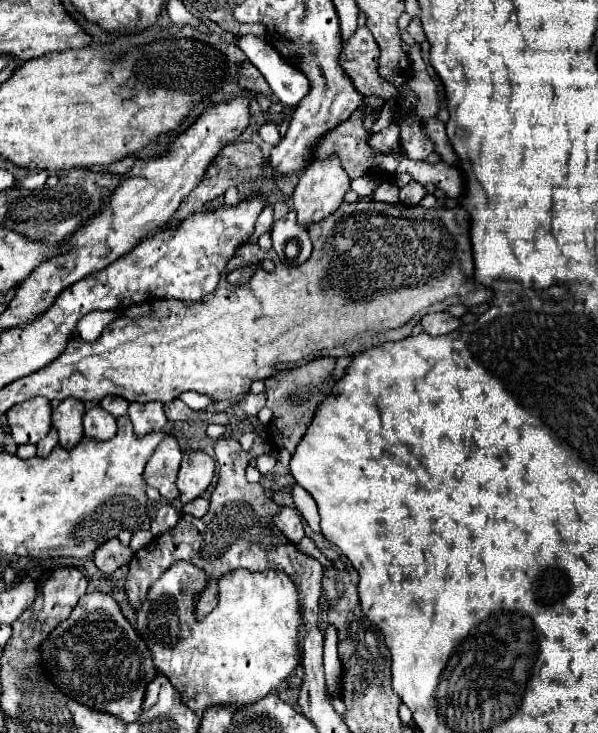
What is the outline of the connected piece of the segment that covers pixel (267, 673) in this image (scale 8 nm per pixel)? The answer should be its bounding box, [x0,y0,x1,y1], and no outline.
[135,560,301,712]

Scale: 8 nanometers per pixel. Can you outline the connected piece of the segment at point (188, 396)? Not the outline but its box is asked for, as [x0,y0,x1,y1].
[180,391,215,410]

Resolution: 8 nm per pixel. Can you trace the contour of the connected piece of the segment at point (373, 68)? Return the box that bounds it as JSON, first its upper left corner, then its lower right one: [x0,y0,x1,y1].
[339,26,397,96]

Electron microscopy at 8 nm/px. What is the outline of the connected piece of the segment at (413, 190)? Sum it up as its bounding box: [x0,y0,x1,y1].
[399,182,425,206]

